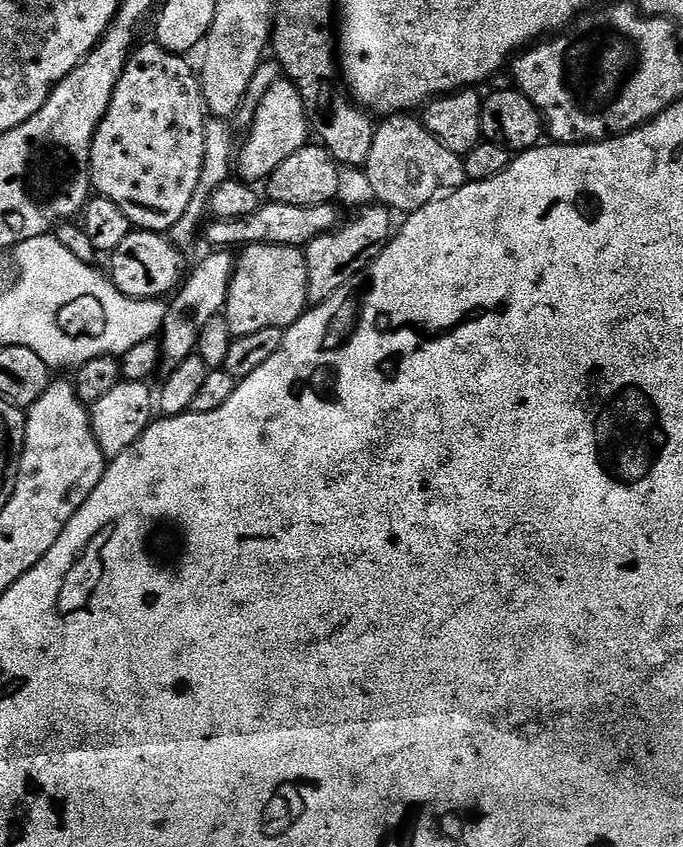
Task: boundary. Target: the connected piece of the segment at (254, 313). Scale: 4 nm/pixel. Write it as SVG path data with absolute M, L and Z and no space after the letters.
M250 244L236 256L236 269L222 313L233 337L258 334L258 330L271 328L286 330L298 322L308 307L306 258L301 249L273 244Z

